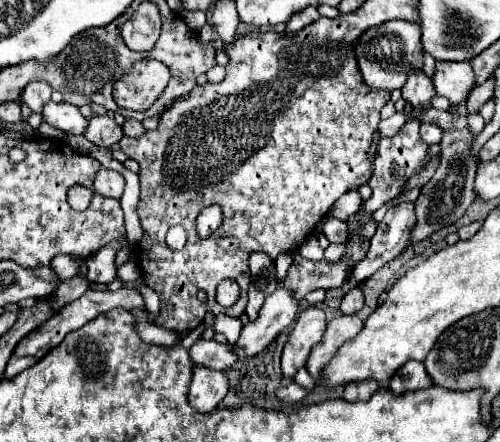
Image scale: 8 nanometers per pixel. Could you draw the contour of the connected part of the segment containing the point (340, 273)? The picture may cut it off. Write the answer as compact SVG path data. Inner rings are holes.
M297 255L287 271L283 285L289 287L291 291L295 291L295 295L299 299L303 299L309 291L319 289L319 287L321 289L341 287L347 281L351 265L353 265L353 261L347 255L343 255L335 263L331 263L327 259L321 259L315 263L315 261L309 261L309 259Z

